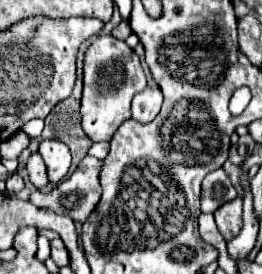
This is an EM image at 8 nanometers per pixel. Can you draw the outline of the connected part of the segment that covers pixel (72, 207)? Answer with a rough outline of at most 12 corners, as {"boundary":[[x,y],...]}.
{"boundary":[[86,155],[50,193],[32,193],[40,207],[62,207],[86,221],[100,199],[102,161]]}

